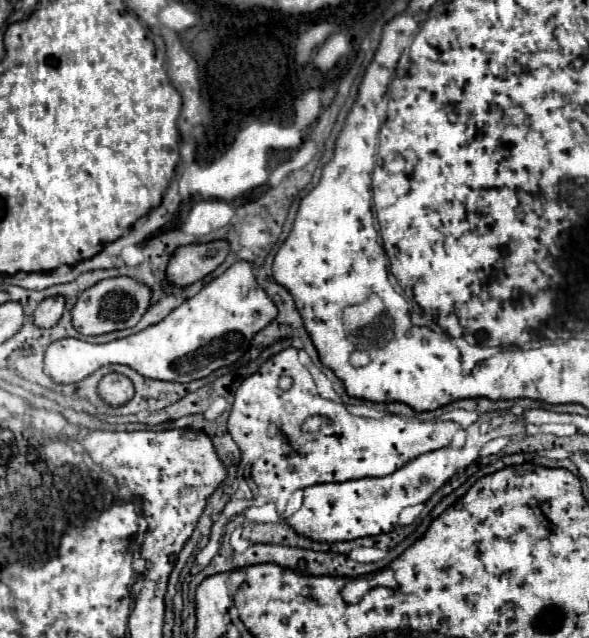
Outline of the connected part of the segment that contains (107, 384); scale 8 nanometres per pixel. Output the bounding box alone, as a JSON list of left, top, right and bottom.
[99,374,133,406]

